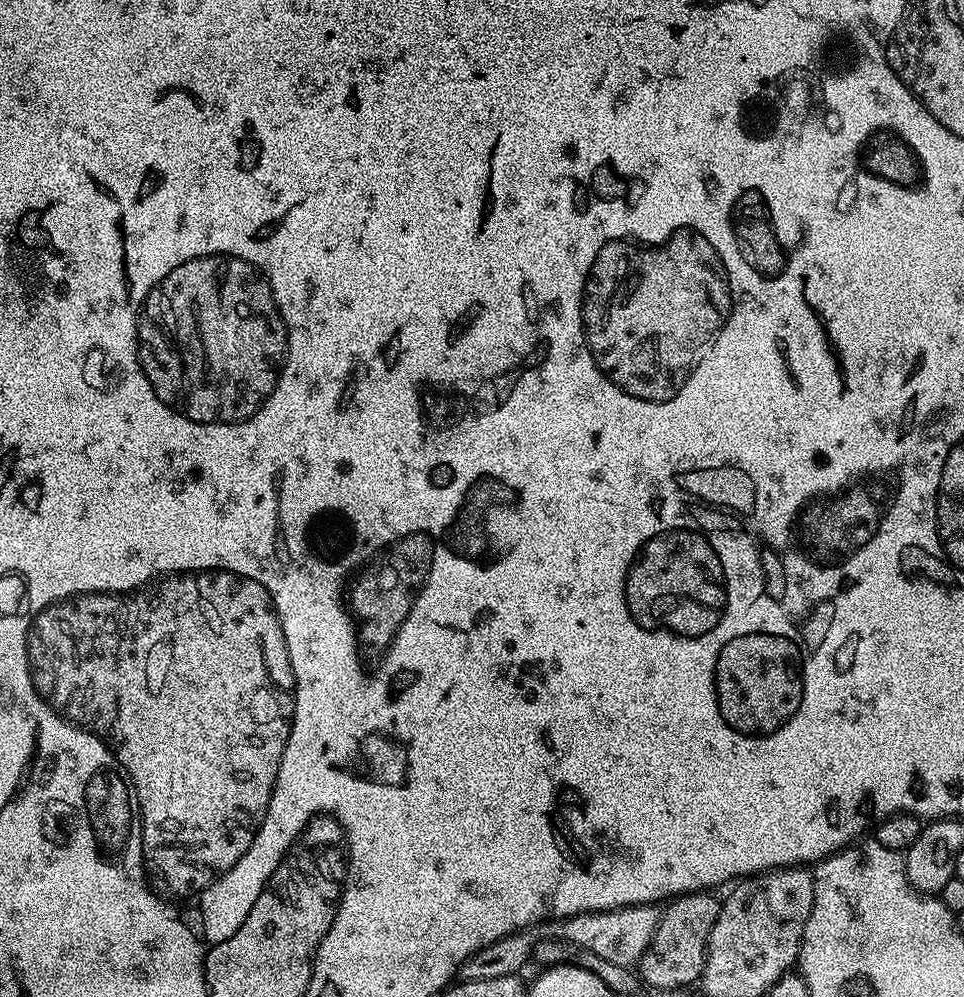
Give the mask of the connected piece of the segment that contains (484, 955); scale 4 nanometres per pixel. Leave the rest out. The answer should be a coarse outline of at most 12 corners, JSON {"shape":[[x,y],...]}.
{"shape":[[635,904],[528,924],[463,964],[460,980],[515,976],[546,938],[618,966],[652,947],[661,909]]}

